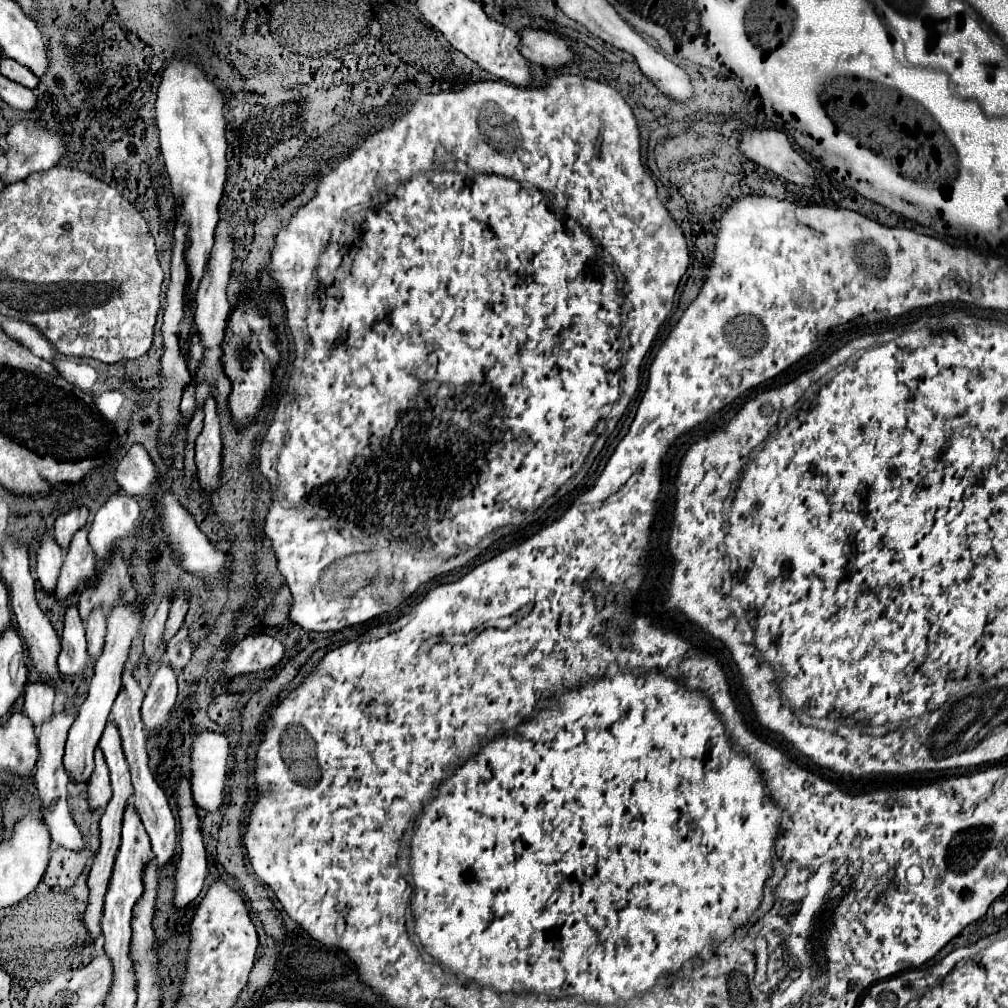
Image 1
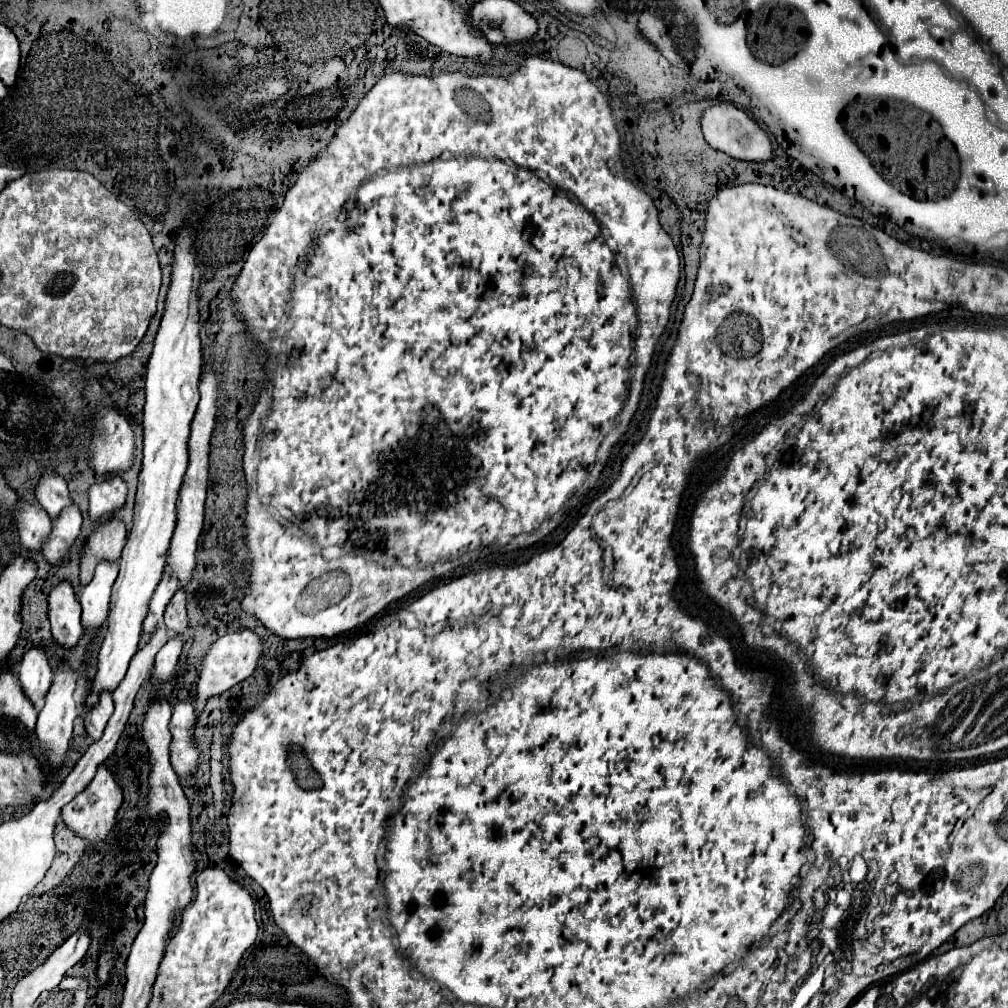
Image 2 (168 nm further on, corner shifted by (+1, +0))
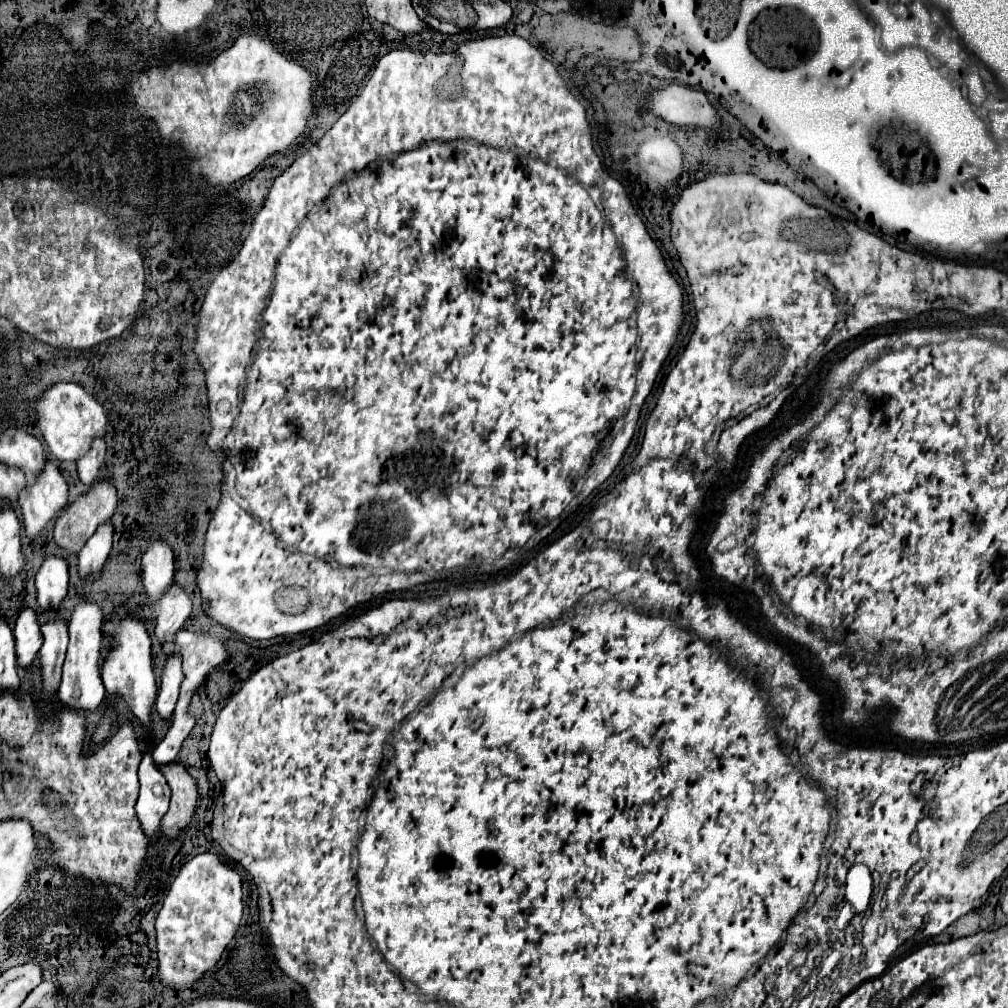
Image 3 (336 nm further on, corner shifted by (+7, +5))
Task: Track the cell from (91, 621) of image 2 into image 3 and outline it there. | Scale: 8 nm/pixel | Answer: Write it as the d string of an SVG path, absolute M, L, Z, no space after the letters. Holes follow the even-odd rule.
M106 522L106 526L98 526L94 536L78 554L78 574L82 580L94 576L96 572L102 572L112 548L112 534L114 534L112 522Z

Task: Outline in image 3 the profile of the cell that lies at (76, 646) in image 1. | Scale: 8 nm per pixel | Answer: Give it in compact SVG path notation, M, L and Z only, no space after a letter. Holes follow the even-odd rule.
M48 556L36 574L36 592L42 612L58 610L68 594L68 566L64 558Z

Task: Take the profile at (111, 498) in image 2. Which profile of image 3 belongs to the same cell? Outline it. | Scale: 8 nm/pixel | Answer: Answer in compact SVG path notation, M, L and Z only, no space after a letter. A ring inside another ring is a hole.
M94 442L94 446L90 448L90 454L86 454L86 458L82 458L82 462L76 462L76 464L78 464L80 480L90 488L100 478L100 472L104 470L106 444L104 442Z

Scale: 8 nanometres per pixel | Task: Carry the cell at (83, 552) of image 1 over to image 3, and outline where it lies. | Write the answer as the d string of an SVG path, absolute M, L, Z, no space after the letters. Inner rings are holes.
M46 462L42 480L30 482L30 490L22 494L22 518L28 538L36 538L68 506L68 484L52 462Z

